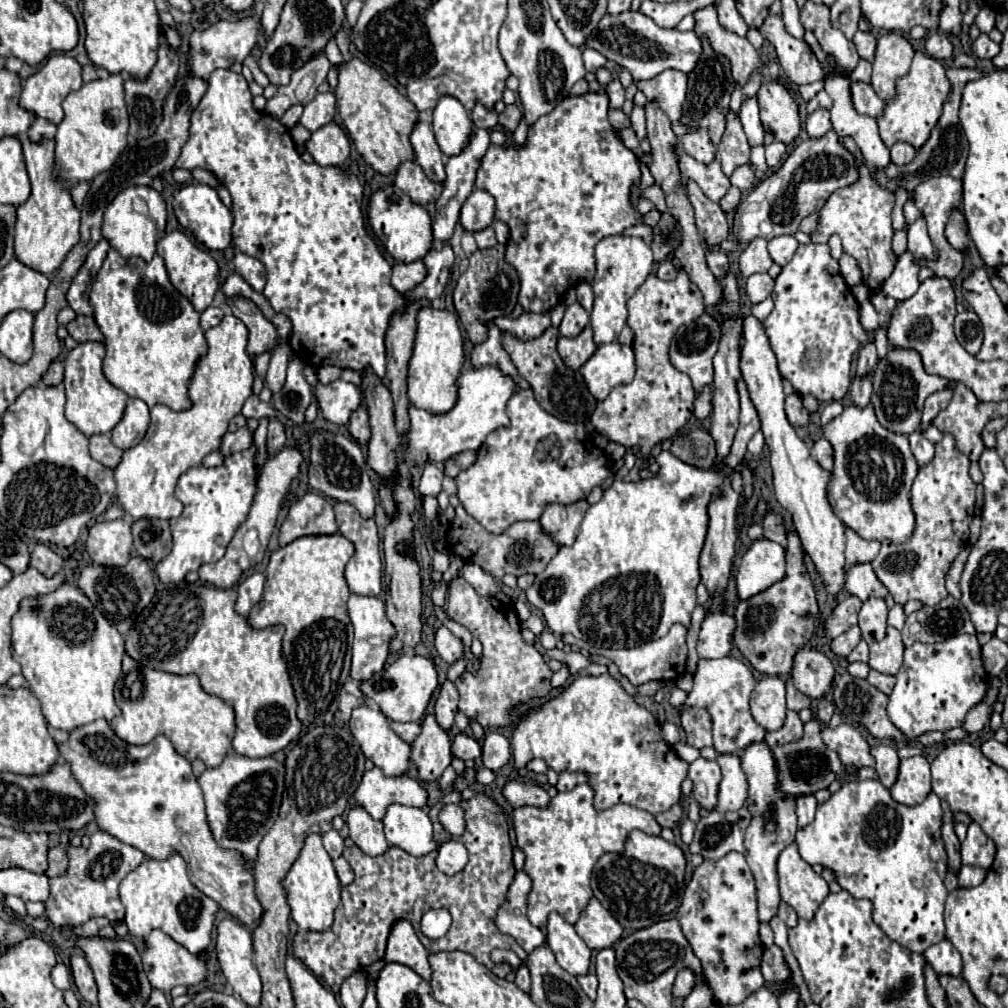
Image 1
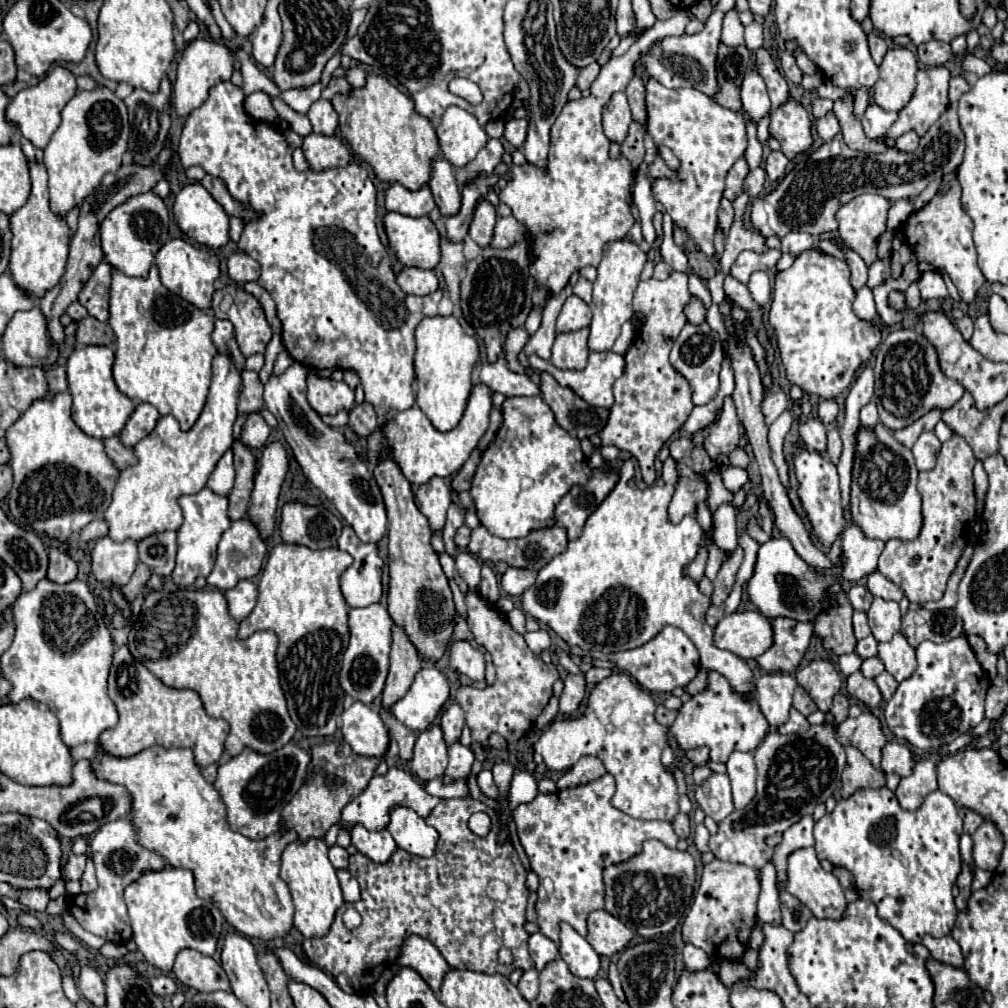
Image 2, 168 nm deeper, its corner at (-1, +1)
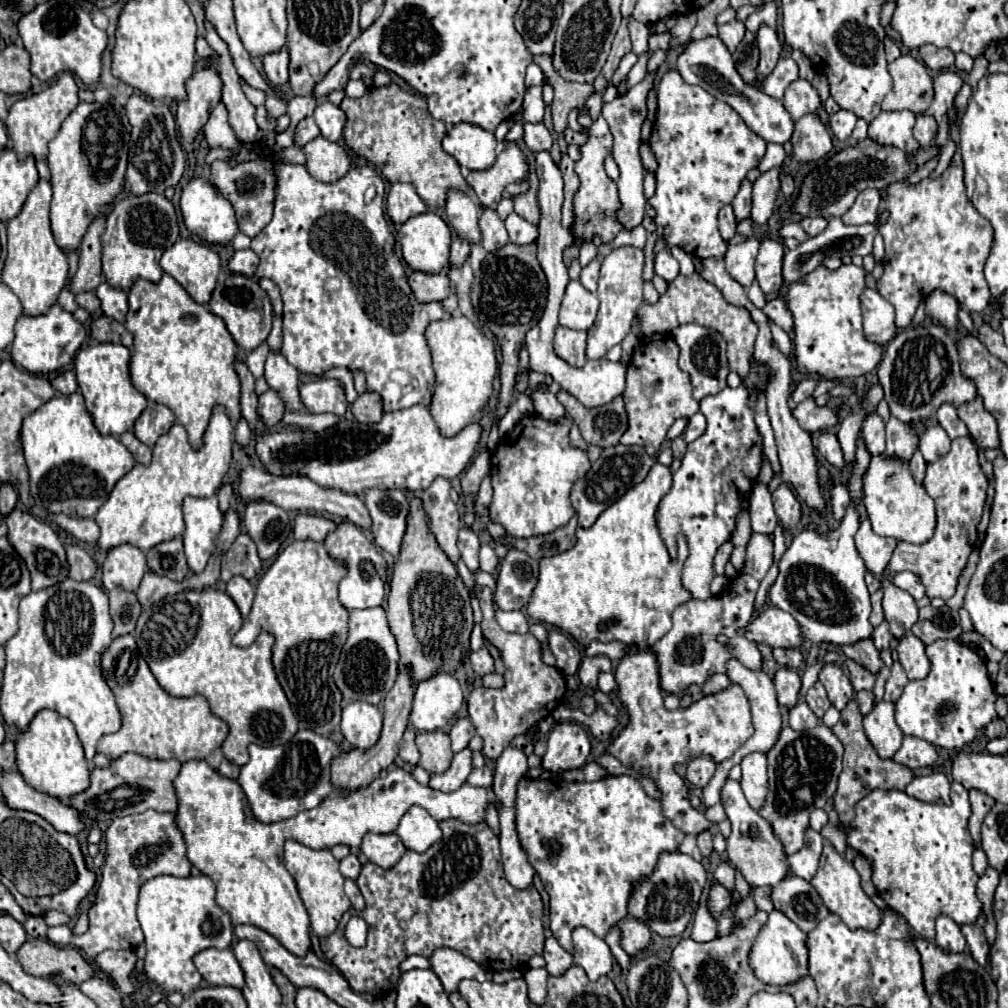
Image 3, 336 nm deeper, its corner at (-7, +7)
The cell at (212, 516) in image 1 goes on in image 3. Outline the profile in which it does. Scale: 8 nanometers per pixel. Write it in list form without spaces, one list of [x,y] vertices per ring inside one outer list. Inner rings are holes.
[[[186,497],[184,499],[184,523],[186,531],[184,551],[188,567],[200,573],[216,549],[216,537],[222,529],[222,511],[218,507],[218,497]]]

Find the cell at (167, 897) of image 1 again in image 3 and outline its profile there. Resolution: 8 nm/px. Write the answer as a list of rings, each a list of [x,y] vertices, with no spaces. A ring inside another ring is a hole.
[[[192,873],[188,877],[158,875],[140,887],[138,921],[144,931],[146,959],[144,971],[148,979],[162,985],[164,991],[178,991],[182,995],[194,991],[202,977],[196,971],[192,957],[208,947],[228,947],[232,943],[230,915],[214,901],[216,887],[210,877]]]

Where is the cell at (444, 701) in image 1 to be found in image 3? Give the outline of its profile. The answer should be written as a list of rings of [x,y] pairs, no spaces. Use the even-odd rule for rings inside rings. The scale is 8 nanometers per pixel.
[[[458,717],[450,729],[450,739],[452,739],[452,751],[458,753],[460,749],[468,747],[468,741],[474,735],[474,725],[470,723],[468,717]]]

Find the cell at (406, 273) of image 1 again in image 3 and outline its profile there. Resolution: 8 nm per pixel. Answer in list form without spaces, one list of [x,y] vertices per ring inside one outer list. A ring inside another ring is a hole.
[[[412,271],[408,277],[408,283],[418,301],[444,301],[450,291],[448,275],[444,271],[440,273]]]

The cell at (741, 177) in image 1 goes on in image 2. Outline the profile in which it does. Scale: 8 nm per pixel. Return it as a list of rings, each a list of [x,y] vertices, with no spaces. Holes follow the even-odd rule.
[[[762,167],[758,169],[752,169],[746,177],[746,183],[744,183],[744,191],[750,195],[750,197],[758,197],[760,191],[764,189],[764,181],[766,181],[766,171]]]

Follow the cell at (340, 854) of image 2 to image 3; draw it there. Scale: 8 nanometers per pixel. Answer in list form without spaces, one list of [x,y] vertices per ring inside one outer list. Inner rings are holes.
[[[346,855],[342,861],[340,861],[340,873],[344,877],[350,877],[350,879],[356,879],[360,875],[360,861],[356,855]]]

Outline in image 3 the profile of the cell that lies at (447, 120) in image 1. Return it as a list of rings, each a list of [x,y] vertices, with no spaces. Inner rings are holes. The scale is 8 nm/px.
[[[456,123],[448,129],[442,147],[450,153],[460,165],[468,169],[488,169],[496,161],[498,141],[494,133],[482,129],[474,123]]]

